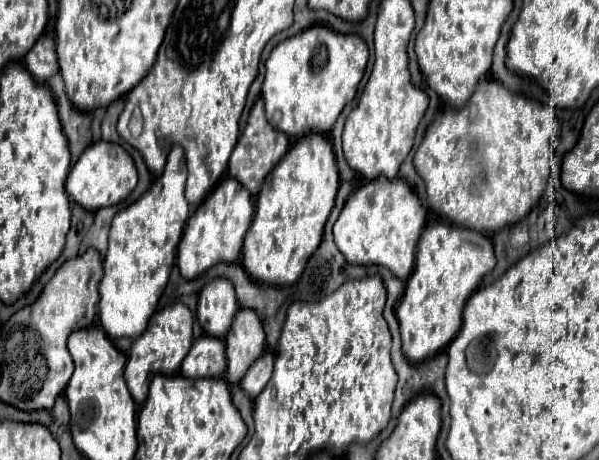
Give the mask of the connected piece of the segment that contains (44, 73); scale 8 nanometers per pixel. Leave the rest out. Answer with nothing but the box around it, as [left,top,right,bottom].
[25,33,59,83]

